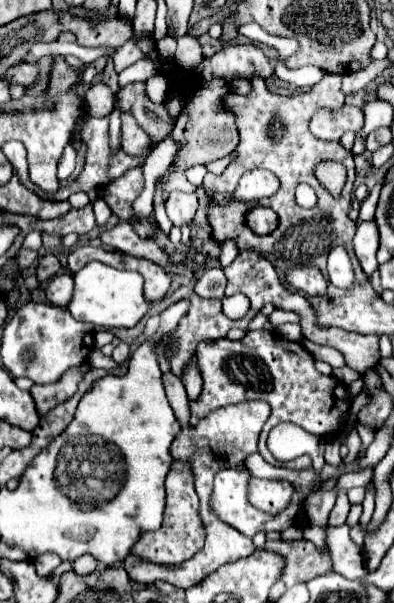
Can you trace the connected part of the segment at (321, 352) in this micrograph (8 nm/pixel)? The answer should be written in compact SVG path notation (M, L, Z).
M306 338L302 340L302 345L313 355L315 360L327 362L334 369L346 366L346 361L343 355L334 348L320 346Z

